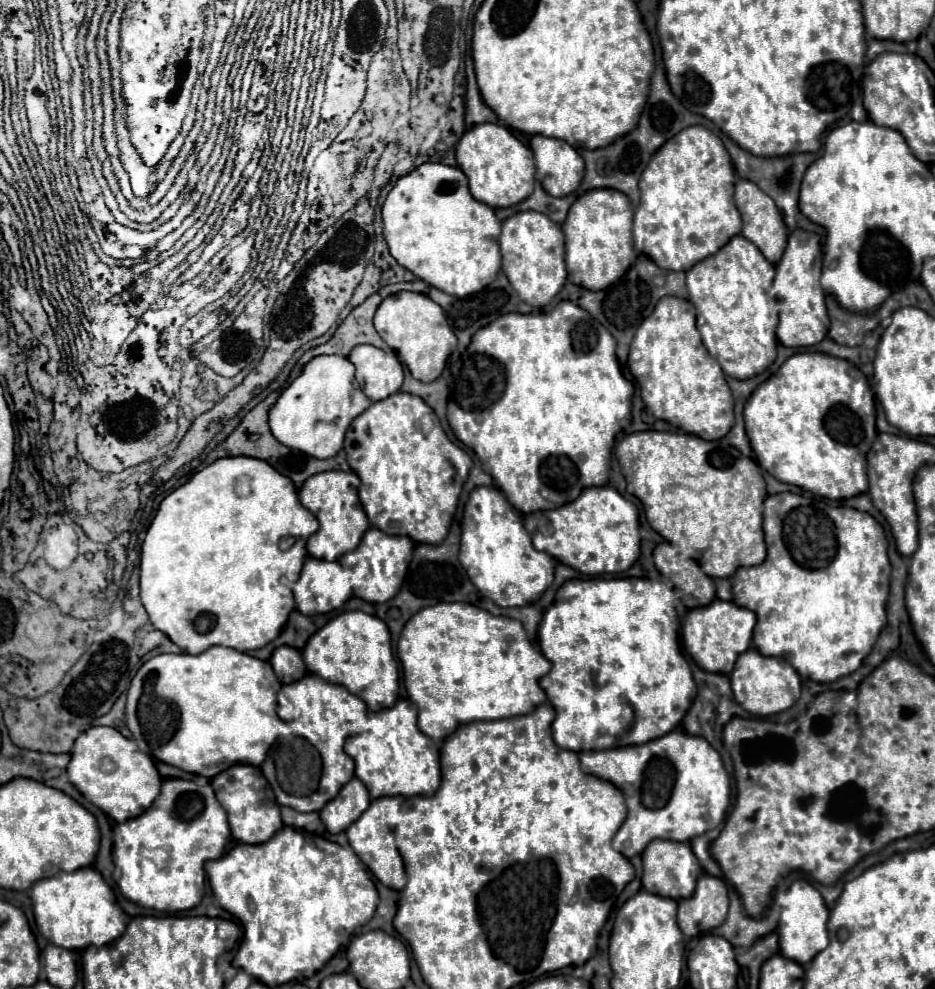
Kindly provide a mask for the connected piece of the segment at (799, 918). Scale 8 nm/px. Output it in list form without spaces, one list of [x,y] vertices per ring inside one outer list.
[[[795,881],[786,891],[786,895],[774,896],[774,901],[779,902],[779,947],[781,955],[787,959],[795,959],[799,965],[807,965],[819,951],[823,951],[829,945],[827,935],[827,919],[829,909],[825,907],[823,897],[819,891],[815,891],[807,881]]]

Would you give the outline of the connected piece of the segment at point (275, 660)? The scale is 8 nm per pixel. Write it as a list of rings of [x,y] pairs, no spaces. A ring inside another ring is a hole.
[[[277,647],[269,659],[275,675],[281,679],[281,683],[295,683],[305,677],[307,669],[303,663],[303,657],[293,647]]]

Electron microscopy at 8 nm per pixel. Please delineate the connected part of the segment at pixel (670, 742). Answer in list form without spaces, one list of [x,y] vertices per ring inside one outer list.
[[[675,729],[643,745],[629,745],[629,747],[605,749],[605,751],[585,751],[585,753],[579,753],[579,761],[585,773],[613,783],[625,795],[629,813],[621,829],[615,833],[611,847],[621,855],[625,855],[627,859],[641,853],[647,847],[647,843],[651,843],[653,839],[687,843],[689,839],[703,835],[709,829],[715,829],[725,817],[725,811],[729,805],[729,791],[731,791],[729,775],[721,763],[719,753],[703,737],[687,735],[685,731]]]

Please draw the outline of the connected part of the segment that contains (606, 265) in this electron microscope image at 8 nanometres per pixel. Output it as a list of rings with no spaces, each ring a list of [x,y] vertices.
[[[593,189],[579,197],[561,225],[565,233],[565,263],[569,281],[591,291],[607,289],[621,279],[635,261],[633,207],[627,195],[615,189]]]

